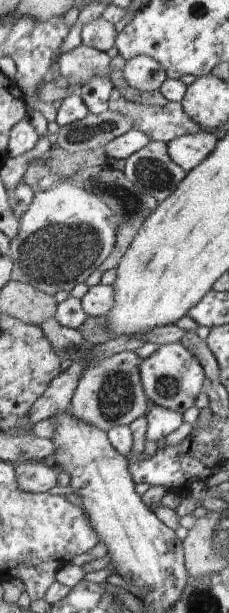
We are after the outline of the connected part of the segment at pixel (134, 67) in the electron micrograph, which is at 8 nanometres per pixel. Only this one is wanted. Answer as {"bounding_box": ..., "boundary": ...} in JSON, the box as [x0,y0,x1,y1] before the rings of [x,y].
{"bounding_box":[125,55,170,92],"boundary":[[[147,55],[131,59],[125,67],[125,74],[130,85],[141,92],[157,92],[170,79],[162,63]]]}

